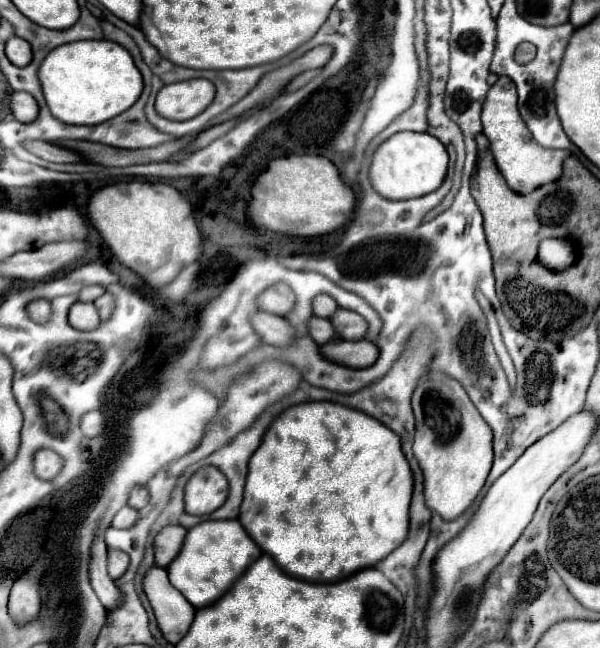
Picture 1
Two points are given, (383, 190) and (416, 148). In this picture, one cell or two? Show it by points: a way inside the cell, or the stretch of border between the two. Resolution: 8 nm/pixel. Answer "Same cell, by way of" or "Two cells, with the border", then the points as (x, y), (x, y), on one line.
Same cell, by way of (399, 172)

